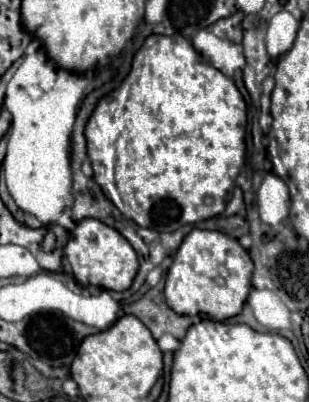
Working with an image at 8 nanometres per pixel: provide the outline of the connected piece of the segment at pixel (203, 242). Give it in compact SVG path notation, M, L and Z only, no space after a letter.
M194 228L174 254L174 262L166 273L166 302L176 314L196 316L206 314L214 320L236 316L252 288L252 260L238 240L228 238L218 230Z

